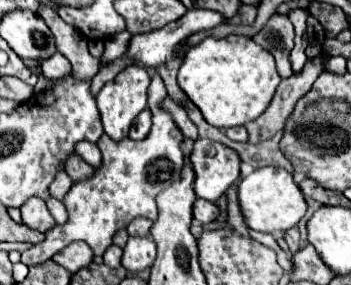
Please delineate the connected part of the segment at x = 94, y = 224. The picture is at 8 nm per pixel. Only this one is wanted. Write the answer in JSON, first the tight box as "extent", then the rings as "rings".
{"extent":[22,72,184,266],"rings":[[[154,72],[152,84],[150,84],[150,100],[148,100],[148,108],[152,110],[150,134],[144,140],[124,138],[120,142],[114,142],[106,134],[100,136],[96,146],[102,152],[102,164],[94,170],[90,178],[84,178],[72,184],[70,192],[64,196],[68,220],[48,230],[48,234],[44,234],[46,236],[44,242],[38,242],[26,252],[22,252],[22,262],[26,266],[42,264],[50,260],[58,250],[62,250],[74,240],[88,242],[94,254],[102,256],[106,248],[112,244],[112,236],[120,228],[126,228],[132,218],[144,216],[152,222],[158,218],[158,208],[156,208],[154,198],[180,178],[180,170],[184,164],[182,150],[178,148],[184,136],[172,122],[170,114],[160,108],[160,102],[164,100],[164,96],[166,96],[164,80],[158,72]]]}

